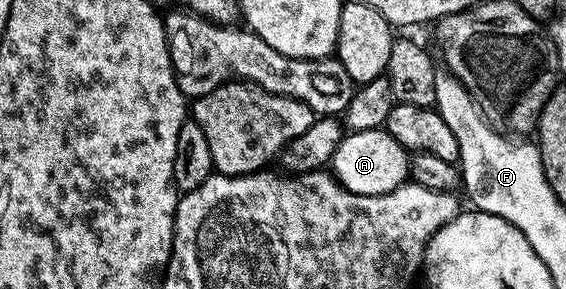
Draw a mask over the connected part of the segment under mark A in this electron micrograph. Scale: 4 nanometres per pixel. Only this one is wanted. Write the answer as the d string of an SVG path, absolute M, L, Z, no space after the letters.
M382 128L349 131L334 151L331 174L341 186L356 195L382 195L391 193L410 178L411 155L391 133Z

